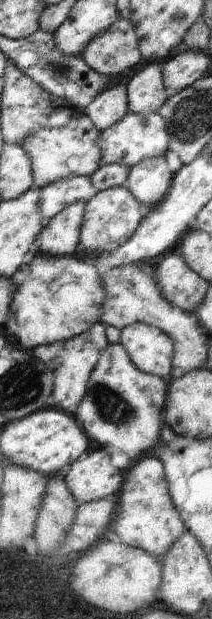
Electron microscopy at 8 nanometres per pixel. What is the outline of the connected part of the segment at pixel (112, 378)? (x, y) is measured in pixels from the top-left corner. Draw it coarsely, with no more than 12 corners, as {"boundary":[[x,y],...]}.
{"boundary":[[108,344],[75,418],[133,464],[161,441],[167,381]]}

